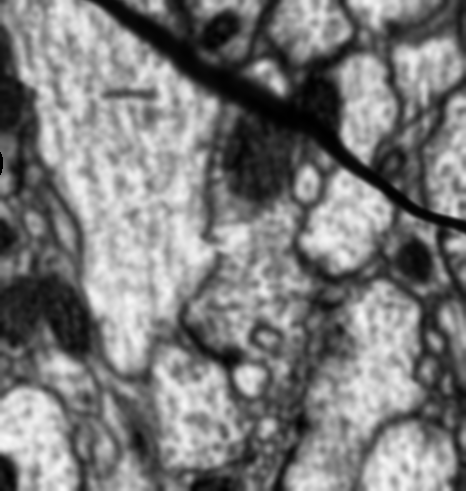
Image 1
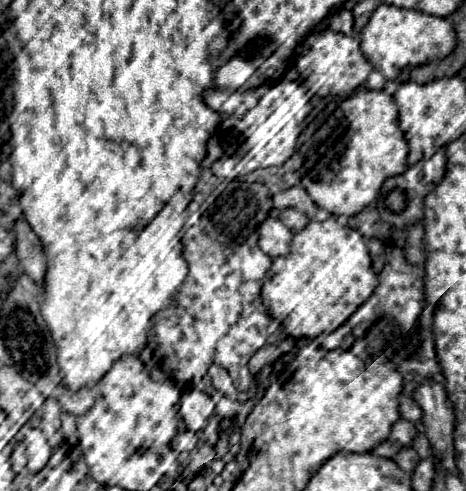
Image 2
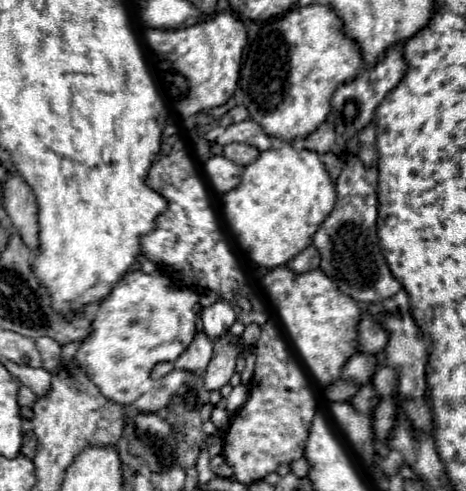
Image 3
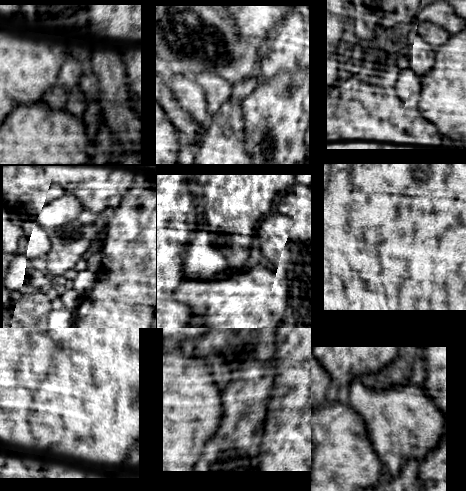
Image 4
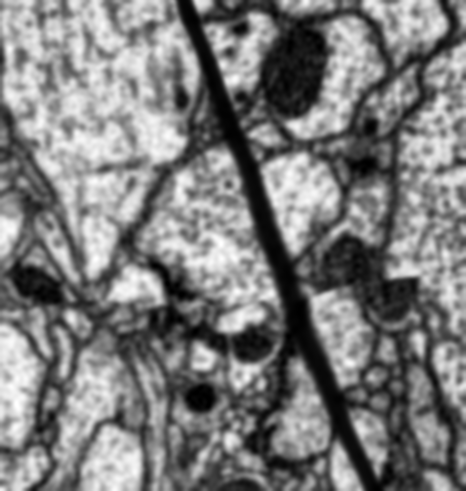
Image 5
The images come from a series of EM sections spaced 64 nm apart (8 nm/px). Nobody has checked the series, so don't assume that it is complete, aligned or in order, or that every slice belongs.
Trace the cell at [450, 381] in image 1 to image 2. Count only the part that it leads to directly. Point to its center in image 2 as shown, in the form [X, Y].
[421, 444]

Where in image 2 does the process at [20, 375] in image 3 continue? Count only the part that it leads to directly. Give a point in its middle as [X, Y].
[38, 449]

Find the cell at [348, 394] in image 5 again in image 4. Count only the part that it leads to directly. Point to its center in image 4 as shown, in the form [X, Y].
[55, 98]

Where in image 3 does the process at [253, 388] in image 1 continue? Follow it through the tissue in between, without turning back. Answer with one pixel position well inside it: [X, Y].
[215, 320]

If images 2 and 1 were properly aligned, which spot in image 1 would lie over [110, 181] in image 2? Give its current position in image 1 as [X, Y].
[120, 138]

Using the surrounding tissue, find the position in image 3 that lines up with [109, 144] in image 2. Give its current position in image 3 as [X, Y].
[78, 77]

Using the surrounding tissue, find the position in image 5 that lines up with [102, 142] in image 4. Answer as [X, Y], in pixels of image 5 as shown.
[407, 444]

